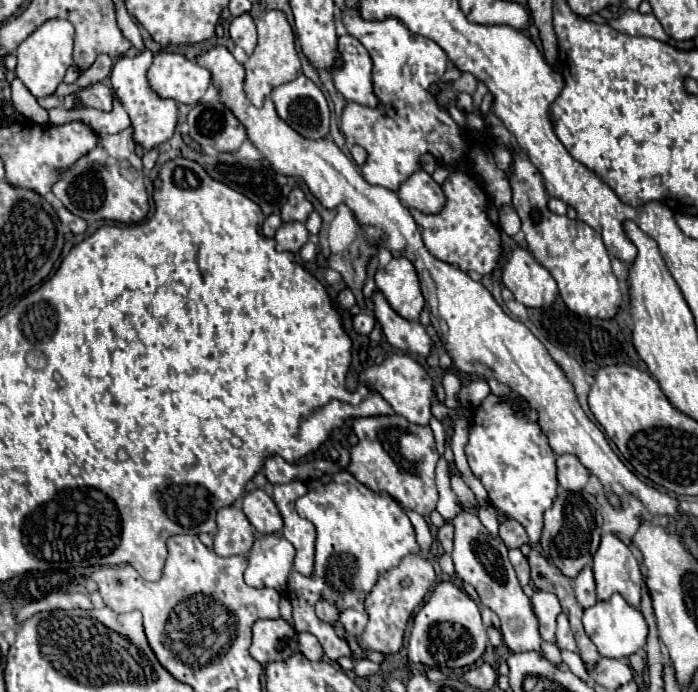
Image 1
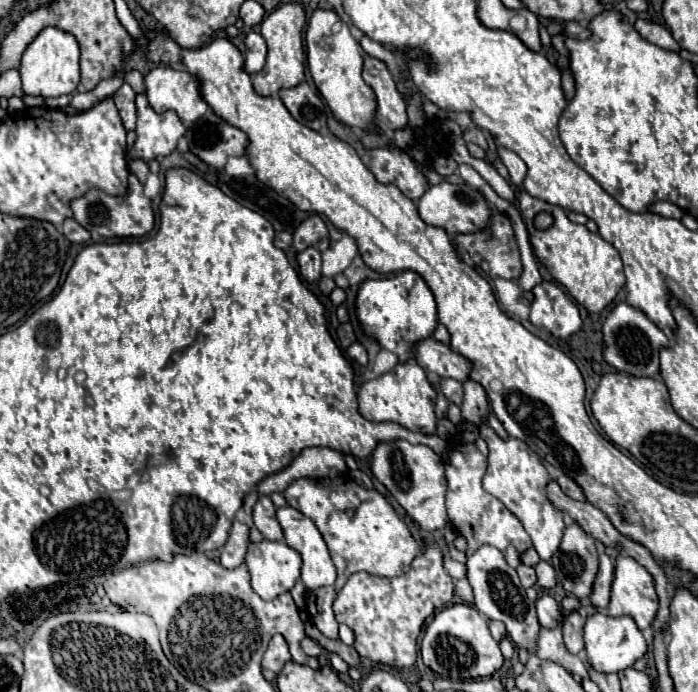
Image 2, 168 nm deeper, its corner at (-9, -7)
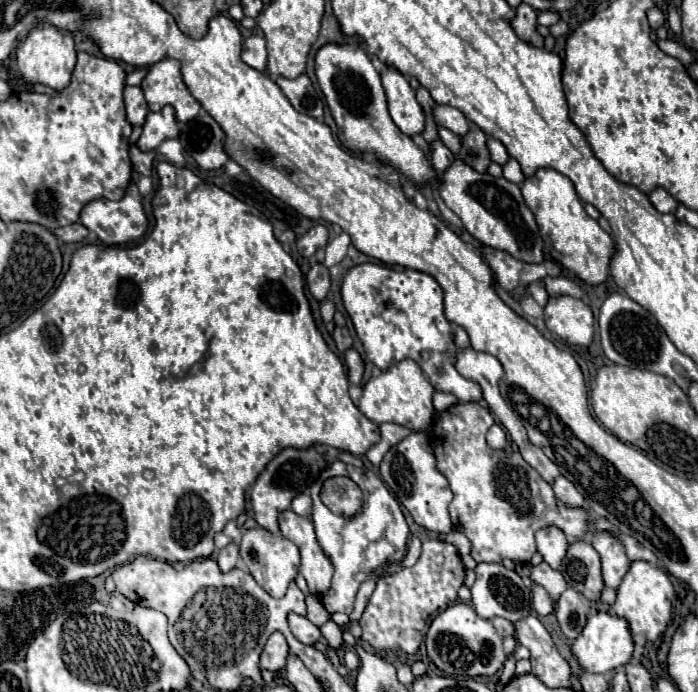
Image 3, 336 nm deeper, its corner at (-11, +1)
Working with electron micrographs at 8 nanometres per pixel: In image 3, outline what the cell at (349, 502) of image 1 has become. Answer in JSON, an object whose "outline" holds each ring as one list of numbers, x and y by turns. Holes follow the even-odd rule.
{"outline":[[334,461,330,465,330,469,326,469,322,473,322,477,310,487,310,495,314,501,314,511,312,511,312,523,316,529,316,539,324,551,324,555,328,555,332,567,334,567,334,577,332,577,332,587,326,595,320,597,324,609,328,613,352,613,352,603,356,597,356,591,360,587,360,583,370,575,376,573,380,569,384,569,390,563,400,561,406,555,406,541,408,541,408,525,406,519,402,515,402,509,396,501,396,497,388,491,388,487,384,485,384,481,380,479,378,473,374,473,368,467,354,467,354,465,346,465,342,461],[336,475,344,475,350,477,362,491,364,501,362,501,362,511,352,515,352,517,342,517,342,515,334,515,322,501,320,501,320,489,322,483,328,477,336,477]]}

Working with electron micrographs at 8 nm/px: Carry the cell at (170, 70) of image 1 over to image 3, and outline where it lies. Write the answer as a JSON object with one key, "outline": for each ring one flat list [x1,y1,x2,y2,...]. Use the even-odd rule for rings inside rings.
{"outline":[[164,59,150,67,148,75,140,83,150,111,160,111,164,105,172,105,178,121,194,119,200,111,200,103,190,95,180,75,180,63,176,59]]}

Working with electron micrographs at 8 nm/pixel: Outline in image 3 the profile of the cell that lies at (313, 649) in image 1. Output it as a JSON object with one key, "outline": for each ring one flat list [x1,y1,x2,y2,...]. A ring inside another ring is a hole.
{"outline":[[288,613,288,623,290,623,290,629,292,629,294,637,298,641,302,641,304,645,314,645,322,637,320,629,312,621,308,621,306,617,302,617,302,615]]}

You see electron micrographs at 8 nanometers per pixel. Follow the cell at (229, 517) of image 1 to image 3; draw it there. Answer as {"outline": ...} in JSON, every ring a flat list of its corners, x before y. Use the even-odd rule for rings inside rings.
{"outline":[[230,543,226,545,224,549,220,549,220,555,218,555,218,567,220,571,232,571,234,567,238,567,238,545,236,543]]}

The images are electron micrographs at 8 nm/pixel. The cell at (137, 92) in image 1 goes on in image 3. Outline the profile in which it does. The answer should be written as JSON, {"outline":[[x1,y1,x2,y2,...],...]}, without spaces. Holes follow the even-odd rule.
{"outline":[[164,107,162,111,154,113,150,111,148,117,146,117,146,123,144,123,144,131,142,131,142,137,138,139,138,149,140,151,152,151,156,149,162,141,166,139,174,139,178,137,178,125,176,125,176,117,174,117,174,111,172,107]]}

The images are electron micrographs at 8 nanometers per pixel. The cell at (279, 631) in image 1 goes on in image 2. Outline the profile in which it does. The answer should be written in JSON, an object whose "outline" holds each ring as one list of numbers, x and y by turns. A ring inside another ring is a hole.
{"outline":[[276,633,270,639,270,645,262,657,262,667,272,671,272,673,280,673,284,663,288,663,288,661,292,661,292,655,288,651,288,643,280,633]]}

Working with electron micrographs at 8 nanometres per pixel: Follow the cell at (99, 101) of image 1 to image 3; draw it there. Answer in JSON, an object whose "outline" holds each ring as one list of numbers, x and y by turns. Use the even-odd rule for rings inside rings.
{"outline":[[126,87,124,89,124,107,126,107,126,119,130,125,142,125,148,115,148,103,144,99,144,93,140,87]]}

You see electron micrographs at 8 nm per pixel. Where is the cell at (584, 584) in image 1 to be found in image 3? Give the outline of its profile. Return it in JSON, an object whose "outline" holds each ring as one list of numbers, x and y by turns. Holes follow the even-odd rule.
{"outline":[[594,531,590,543,602,559,602,577,606,587,616,589,630,567,630,559,626,557,624,545,612,531]]}

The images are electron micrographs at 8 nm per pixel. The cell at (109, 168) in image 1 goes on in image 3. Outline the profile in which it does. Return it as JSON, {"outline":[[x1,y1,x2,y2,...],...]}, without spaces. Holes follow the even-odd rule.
{"outline":[[130,183,120,201,108,201,108,199,90,201,84,207,84,211,80,213,80,223,88,231,96,233,98,239,106,245,124,245,124,243,140,239,148,227,148,219,146,219,144,209,142,209,142,197,138,193,138,187,134,183]]}

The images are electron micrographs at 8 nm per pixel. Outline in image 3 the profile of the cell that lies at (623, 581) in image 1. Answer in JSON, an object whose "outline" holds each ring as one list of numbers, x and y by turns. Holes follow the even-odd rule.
{"outline":[[634,561,618,587,618,597,612,605,612,611,628,621,632,635,644,635,648,641,656,641,672,621,672,599,674,587,666,571,662,571,660,567,652,567,646,561]]}

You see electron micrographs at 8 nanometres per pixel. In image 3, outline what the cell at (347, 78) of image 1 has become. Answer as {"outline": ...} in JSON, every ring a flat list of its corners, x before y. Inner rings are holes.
{"outline":[[386,67,386,71,382,73,382,85,388,97,390,115,398,129,408,137,422,135,426,127,426,115,420,103,416,101,414,89,408,85,406,77,396,69]]}

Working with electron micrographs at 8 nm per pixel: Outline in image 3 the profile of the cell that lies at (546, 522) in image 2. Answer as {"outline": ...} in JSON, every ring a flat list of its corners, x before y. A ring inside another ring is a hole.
{"outline":[[556,527,540,529,536,533,536,543,538,543,538,551,544,557,544,561,552,569,558,569,562,559,564,559,564,555,566,555,566,549,568,549,566,535,560,529,556,529]]}

